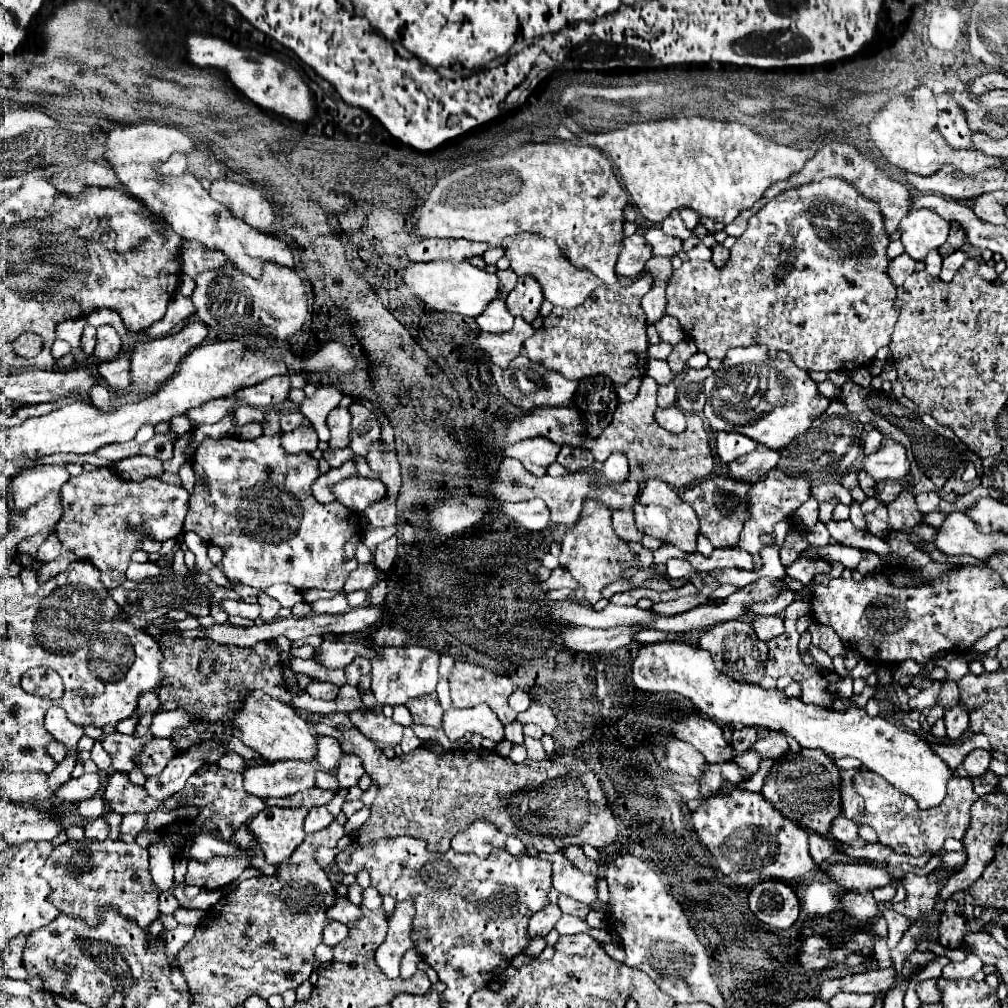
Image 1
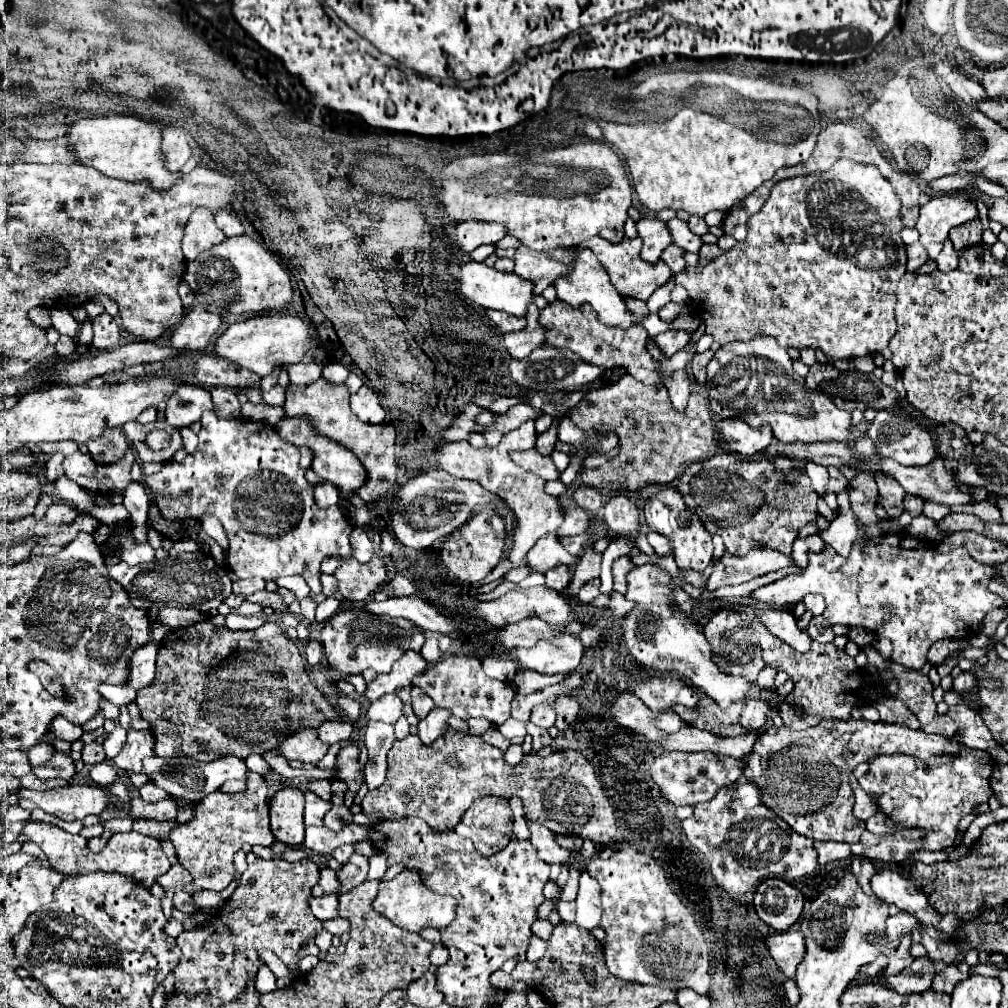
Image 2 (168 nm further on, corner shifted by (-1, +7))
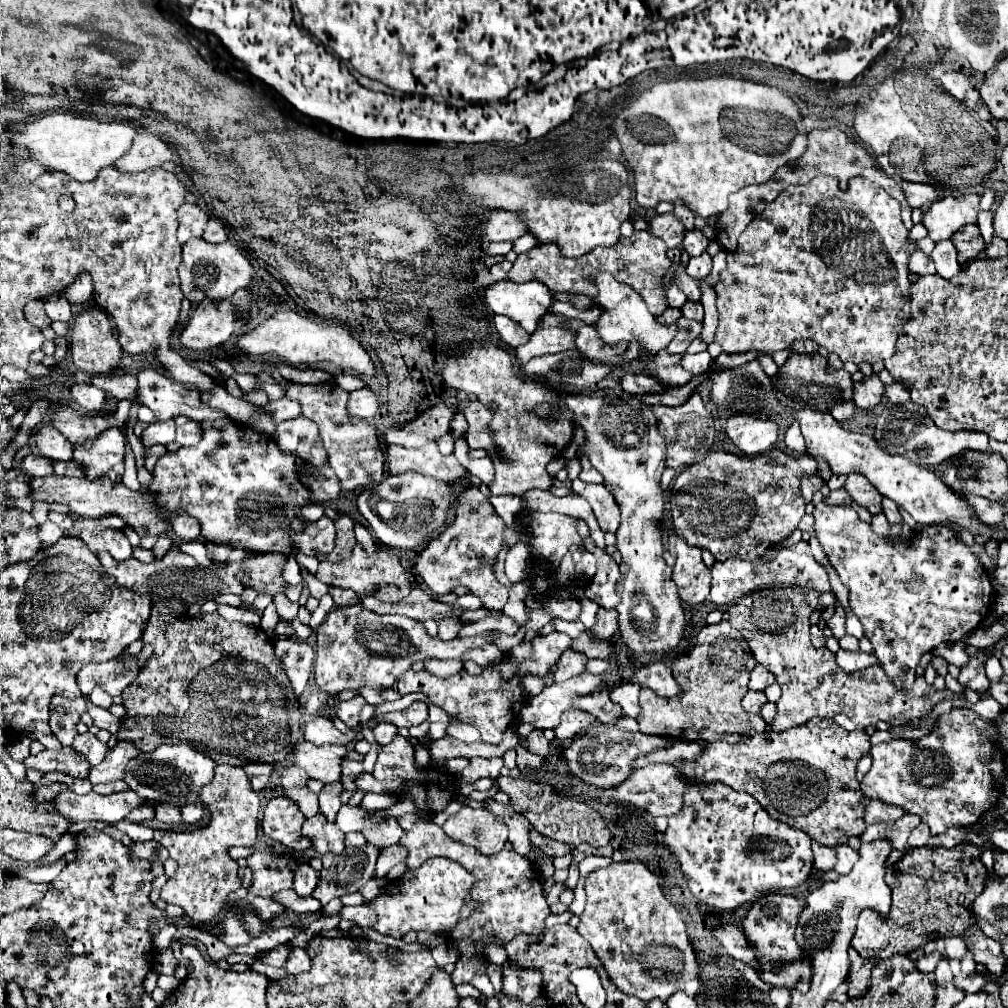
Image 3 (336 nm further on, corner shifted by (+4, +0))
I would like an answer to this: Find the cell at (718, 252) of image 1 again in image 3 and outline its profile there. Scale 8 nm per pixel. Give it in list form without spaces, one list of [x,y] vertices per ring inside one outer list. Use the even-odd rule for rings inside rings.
[[[702,253],[698,257],[692,257],[686,265],[686,273],[692,279],[704,279],[712,271],[712,257],[708,253]]]

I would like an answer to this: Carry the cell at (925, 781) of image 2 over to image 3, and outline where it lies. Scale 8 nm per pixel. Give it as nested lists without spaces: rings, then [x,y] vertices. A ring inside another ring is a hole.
[[[952,709],[948,715],[940,715],[938,729],[922,739],[914,741],[890,741],[880,743],[870,749],[872,767],[860,783],[862,793],[870,799],[880,799],[884,803],[896,805],[906,813],[914,813],[930,827],[932,835],[944,833],[950,827],[970,827],[980,819],[982,813],[994,809],[1002,797],[1002,781],[1004,773],[1004,751],[990,743],[986,737],[978,733],[974,727],[974,719],[978,715],[972,709]]]

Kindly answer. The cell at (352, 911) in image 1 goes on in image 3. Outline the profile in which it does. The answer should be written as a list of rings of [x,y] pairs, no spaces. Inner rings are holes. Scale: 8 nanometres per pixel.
[[[300,863],[294,875],[294,891],[302,897],[312,895],[314,887],[318,887],[318,879],[320,879],[320,873],[316,869],[312,869],[308,863]]]

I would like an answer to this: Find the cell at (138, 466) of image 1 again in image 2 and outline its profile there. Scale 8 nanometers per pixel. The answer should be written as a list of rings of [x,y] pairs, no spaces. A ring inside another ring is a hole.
[[[107,428],[107,430],[103,430],[103,434],[99,438],[87,442],[89,454],[93,456],[95,462],[101,462],[101,464],[119,460],[119,456],[123,456],[123,452],[127,450],[127,446],[129,446],[129,442],[121,428]]]

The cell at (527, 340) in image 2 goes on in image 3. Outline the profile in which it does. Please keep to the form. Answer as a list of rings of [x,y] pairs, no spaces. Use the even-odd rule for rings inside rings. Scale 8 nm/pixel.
[[[544,315],[542,323],[538,325],[538,331],[530,335],[530,341],[516,349],[516,361],[518,365],[524,365],[532,357],[542,355],[556,355],[560,351],[568,351],[574,347],[574,335],[564,329],[566,323],[564,315]]]

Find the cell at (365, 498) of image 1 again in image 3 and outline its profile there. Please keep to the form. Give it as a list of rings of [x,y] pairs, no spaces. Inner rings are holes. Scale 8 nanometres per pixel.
[[[304,415],[278,423],[274,431],[274,441],[278,443],[282,453],[296,455],[308,465],[318,467],[328,463],[326,449],[322,447],[322,439],[318,435],[316,423],[306,419]]]

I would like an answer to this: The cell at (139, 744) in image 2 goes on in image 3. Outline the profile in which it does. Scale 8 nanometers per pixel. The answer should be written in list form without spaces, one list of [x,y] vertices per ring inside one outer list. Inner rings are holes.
[[[118,741],[118,745],[106,753],[104,761],[98,767],[92,767],[90,783],[98,785],[98,783],[120,781],[122,775],[126,775],[126,763],[130,763],[134,755],[140,755],[140,749],[134,747],[134,743]]]

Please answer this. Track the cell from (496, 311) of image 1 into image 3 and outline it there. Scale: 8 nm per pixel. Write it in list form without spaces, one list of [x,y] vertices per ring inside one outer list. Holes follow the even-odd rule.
[[[496,315],[496,317],[494,317],[494,325],[496,325],[496,331],[500,333],[502,341],[504,341],[506,345],[514,347],[514,349],[520,347],[520,345],[524,345],[524,343],[530,339],[530,335],[528,335],[526,331],[522,331],[520,325],[516,325],[514,321],[510,321],[510,319],[504,317],[504,315]]]

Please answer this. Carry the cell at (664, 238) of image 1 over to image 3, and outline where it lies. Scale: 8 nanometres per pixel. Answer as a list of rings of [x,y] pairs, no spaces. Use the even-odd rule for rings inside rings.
[[[686,231],[684,241],[682,241],[682,247],[684,247],[684,251],[686,251],[690,257],[696,257],[696,255],[700,255],[700,253],[706,251],[708,241],[710,241],[710,239],[704,237],[700,231]]]

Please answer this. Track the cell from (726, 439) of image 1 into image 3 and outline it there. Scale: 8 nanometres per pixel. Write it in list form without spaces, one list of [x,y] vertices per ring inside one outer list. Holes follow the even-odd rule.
[[[732,415],[726,423],[726,435],[742,455],[762,455],[776,443],[778,425],[774,419]]]

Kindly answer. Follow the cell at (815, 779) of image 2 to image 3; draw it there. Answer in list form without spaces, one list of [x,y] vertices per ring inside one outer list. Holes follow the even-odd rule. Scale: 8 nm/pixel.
[[[814,717],[804,727],[792,727],[784,733],[748,733],[744,739],[740,739],[736,745],[730,745],[726,741],[716,741],[706,747],[704,755],[698,761],[678,761],[674,763],[684,771],[684,775],[690,781],[698,783],[710,783],[720,781],[730,785],[734,791],[744,791],[752,795],[772,819],[778,819],[798,831],[806,831],[812,841],[836,847],[846,845],[848,839],[858,837],[864,831],[864,819],[862,819],[862,793],[860,785],[856,781],[856,765],[860,757],[868,755],[870,751],[870,735],[864,729],[846,731],[844,727],[836,725],[832,719],[826,717]]]

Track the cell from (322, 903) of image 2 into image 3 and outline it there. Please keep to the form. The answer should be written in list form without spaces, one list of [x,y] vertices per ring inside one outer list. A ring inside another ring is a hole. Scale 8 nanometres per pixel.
[[[282,891],[282,893],[278,893],[278,897],[276,897],[282,905],[286,905],[288,909],[292,909],[294,913],[298,913],[298,915],[306,915],[306,913],[316,913],[316,911],[320,911],[320,903],[318,903],[318,899],[314,899],[314,897],[300,897],[300,895],[296,895],[294,891]]]

